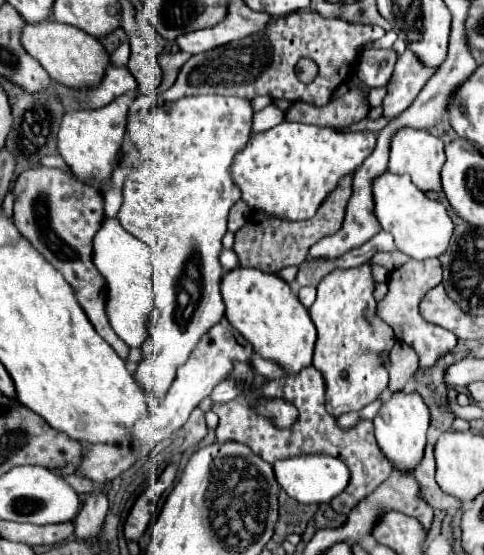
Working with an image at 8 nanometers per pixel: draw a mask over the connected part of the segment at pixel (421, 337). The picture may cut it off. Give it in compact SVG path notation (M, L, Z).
M438 259L408 261L390 273L388 293L376 305L376 315L394 329L396 339L410 345L416 351L420 371L434 367L440 357L444 357L446 353L450 353L456 347L456 341L458 341L452 331L424 321L418 313L418 301L422 299L422 293L426 293L428 289L432 289L434 285L440 285L440 283L442 283L442 265Z

